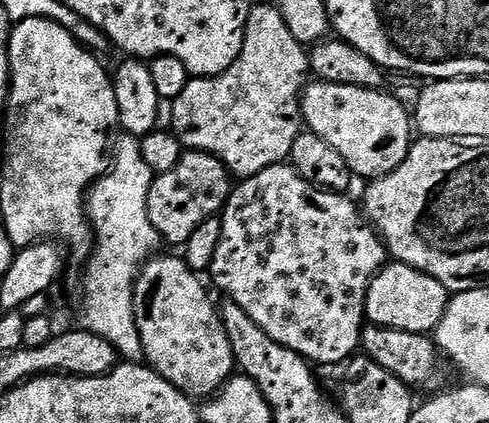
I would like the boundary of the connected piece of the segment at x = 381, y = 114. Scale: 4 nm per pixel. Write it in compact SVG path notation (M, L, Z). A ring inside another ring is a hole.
M314 81L306 85L301 96L301 116L304 125L315 136L323 136L343 160L347 160L350 171L364 180L382 178L384 174L390 174L407 156L411 143L415 138L415 126L411 121L411 114L405 111L405 106L397 98L385 94L384 89L368 90L358 86L340 86L330 82Z

